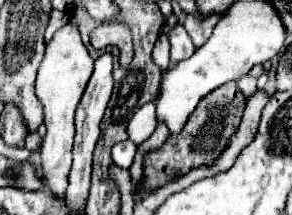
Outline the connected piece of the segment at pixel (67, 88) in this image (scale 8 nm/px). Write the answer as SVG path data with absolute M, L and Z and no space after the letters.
M68 23L48 43L36 79L36 95L44 105L44 125L48 129L40 149L42 171L44 171L42 179L46 187L58 197L64 195L68 187L68 171L72 163L72 143L74 143L74 111L82 99L82 91L86 89L92 71L94 71L94 61L88 55L76 25Z

